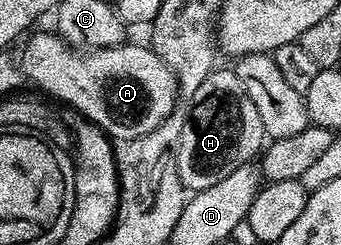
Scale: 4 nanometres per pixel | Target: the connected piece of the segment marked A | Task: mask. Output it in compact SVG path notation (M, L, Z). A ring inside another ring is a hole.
M34 32L29 42L21 49L19 68L26 78L29 77L45 93L66 101L80 116L88 117L97 126L104 129L110 138L118 142L133 141L139 135L147 135L171 115L171 111L179 103L177 76L159 59L159 55L148 44L132 45L126 43L110 49L91 49L82 51L69 45L56 32Z

